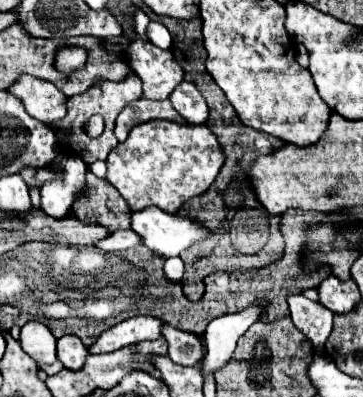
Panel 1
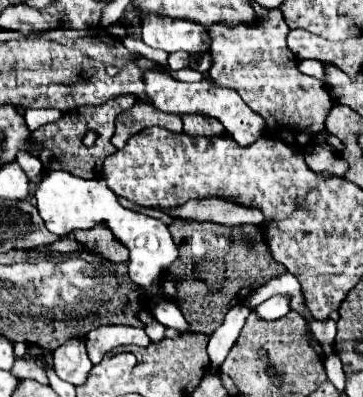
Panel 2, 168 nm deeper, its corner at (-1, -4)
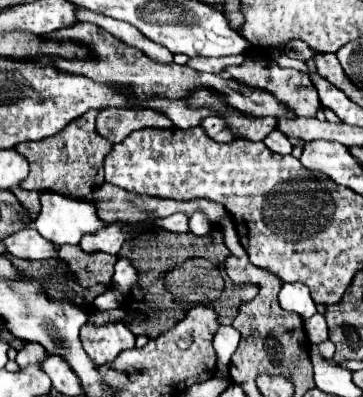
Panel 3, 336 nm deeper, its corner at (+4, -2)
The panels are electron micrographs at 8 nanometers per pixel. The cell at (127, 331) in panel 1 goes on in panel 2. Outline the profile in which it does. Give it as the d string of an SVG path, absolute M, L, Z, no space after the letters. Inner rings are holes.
M99 326L85 336L87 354L93 364L101 362L101 358L117 346L125 346L125 344L147 346L149 342L151 340L145 334L145 330L133 326Z

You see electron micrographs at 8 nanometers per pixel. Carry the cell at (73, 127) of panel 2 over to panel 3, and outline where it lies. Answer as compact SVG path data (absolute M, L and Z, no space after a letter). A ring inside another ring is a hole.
M100 110L86 112L84 116L72 120L72 124L64 126L64 130L56 136L38 142L16 144L16 152L20 152L30 164L30 174L20 186L28 190L54 190L68 196L84 198L88 196L88 192L104 184L104 156L112 150L112 144L96 132L98 114Z

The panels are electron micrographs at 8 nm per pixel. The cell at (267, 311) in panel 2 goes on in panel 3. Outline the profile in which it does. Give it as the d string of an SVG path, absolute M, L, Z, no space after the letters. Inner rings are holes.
M294 282L294 284L282 284L280 294L278 294L278 302L284 310L292 310L298 312L304 318L310 318L316 314L316 304L310 298L308 286Z

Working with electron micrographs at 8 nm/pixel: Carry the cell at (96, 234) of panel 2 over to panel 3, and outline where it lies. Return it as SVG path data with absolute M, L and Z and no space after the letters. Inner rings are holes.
M64 244L60 246L58 258L62 258L70 272L76 274L76 282L90 288L94 284L110 284L114 274L116 256L104 252L84 252L80 246Z

